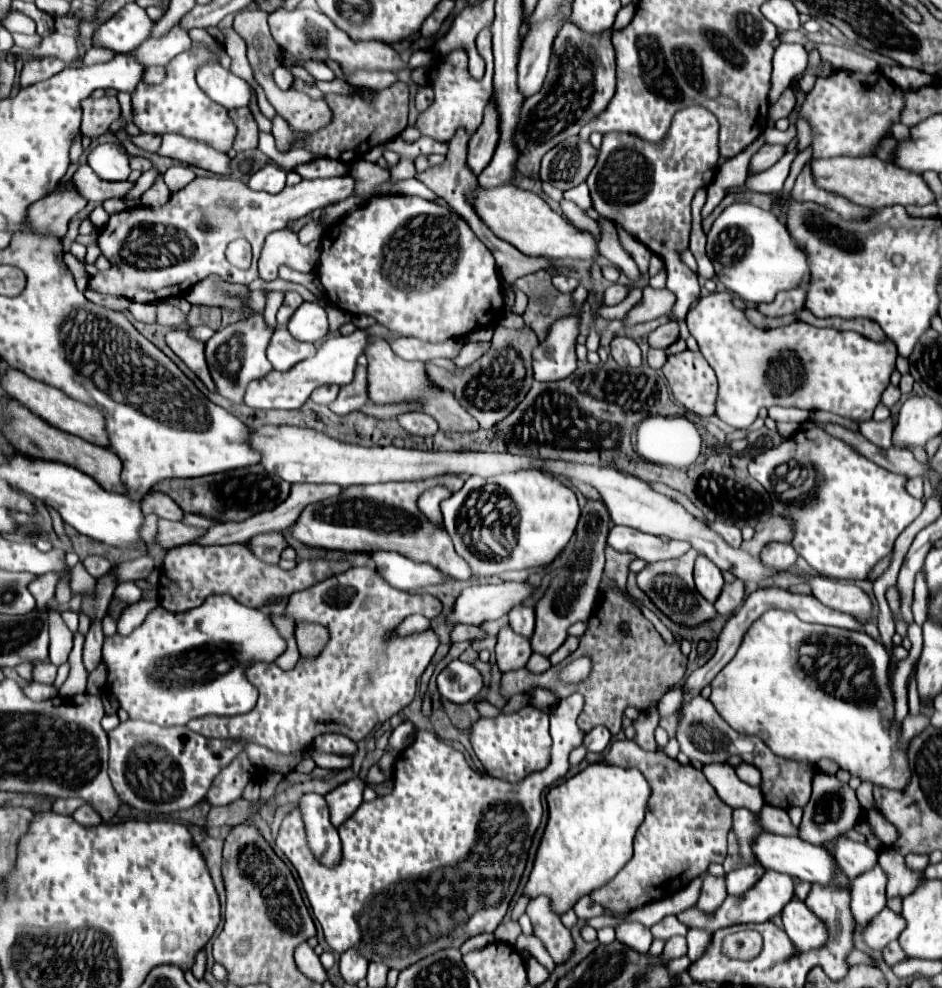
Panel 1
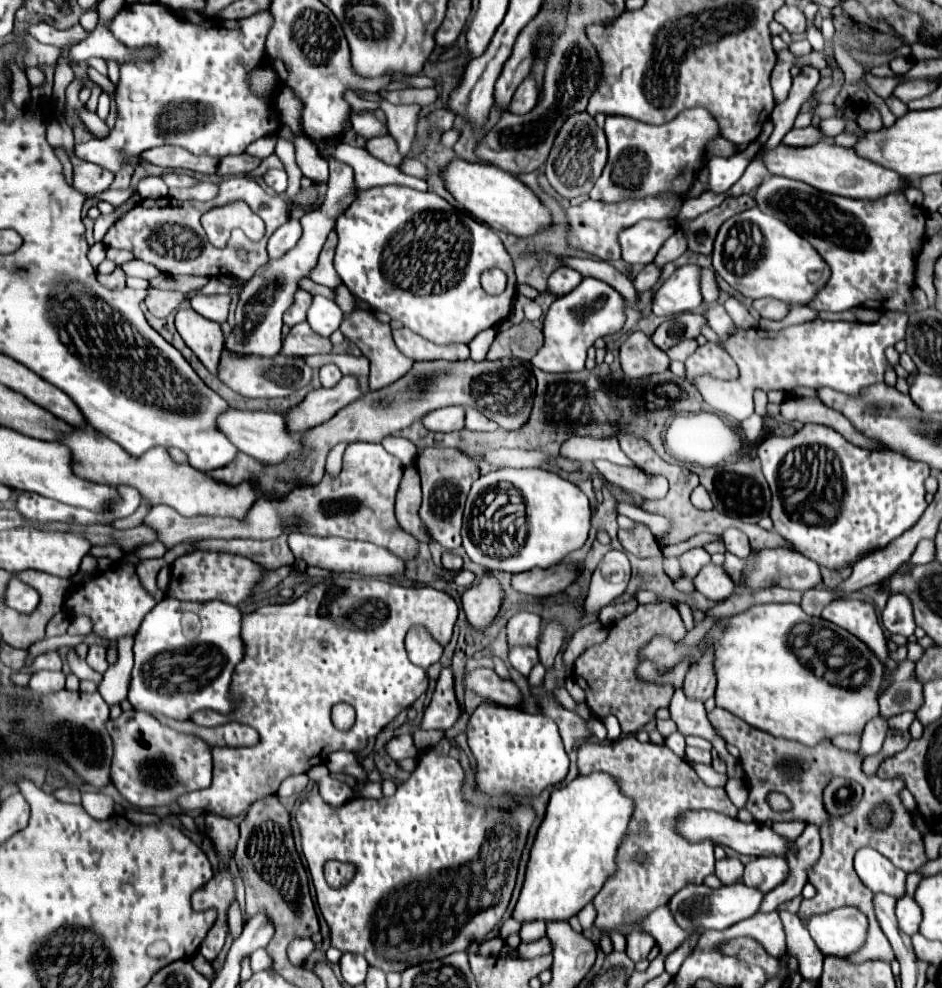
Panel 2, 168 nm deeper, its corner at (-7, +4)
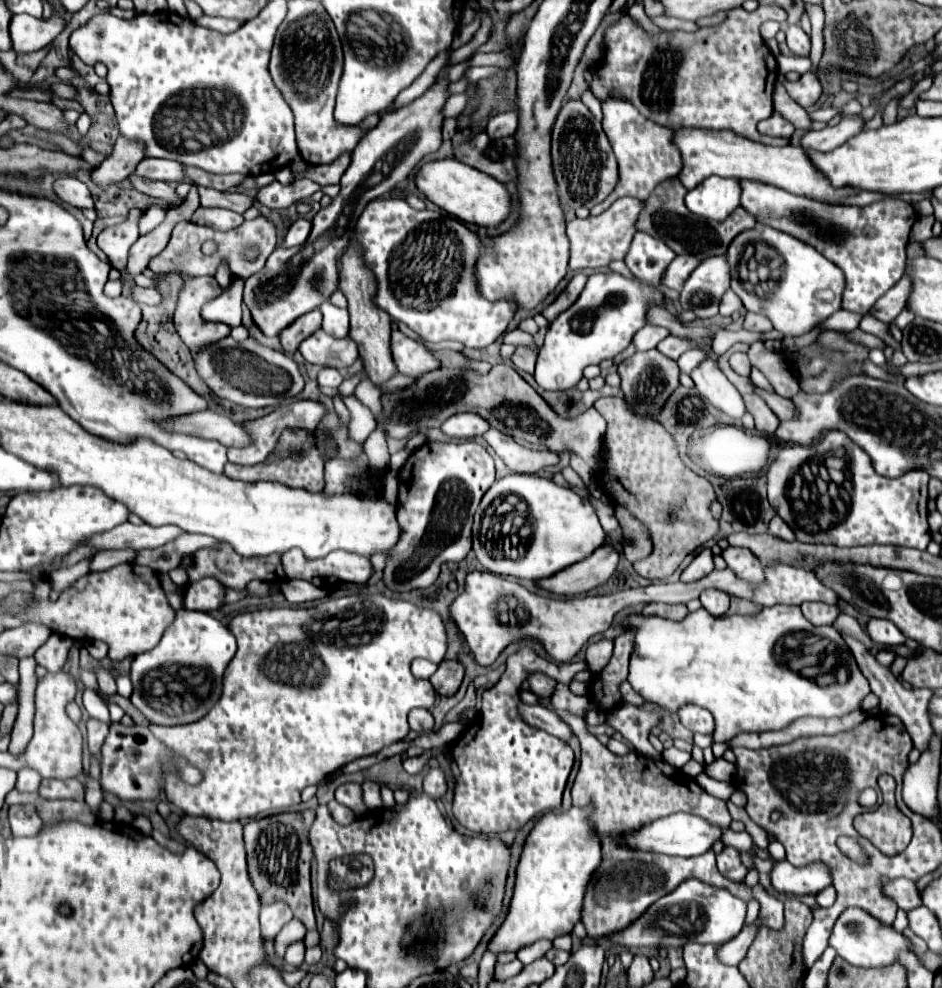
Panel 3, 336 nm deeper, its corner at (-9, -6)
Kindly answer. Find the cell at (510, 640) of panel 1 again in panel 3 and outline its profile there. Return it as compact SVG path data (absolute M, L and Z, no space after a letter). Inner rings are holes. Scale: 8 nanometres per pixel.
M533 673L533 675L529 675L527 683L529 683L529 687L531 687L531 691L533 691L535 695L539 695L539 697L551 697L553 691L555 691L555 683L557 683L557 681L553 681L553 679L547 677L547 675Z

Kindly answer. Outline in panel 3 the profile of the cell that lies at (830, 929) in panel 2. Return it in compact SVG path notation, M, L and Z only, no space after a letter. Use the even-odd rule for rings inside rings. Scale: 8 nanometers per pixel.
M851 907L841 913L833 927L829 945L837 951L839 957L843 957L847 963L855 967L887 967L897 963L899 951L913 951L911 941L905 935L899 935L899 931L895 931L893 925L883 927L879 919L875 919L873 915L859 907Z

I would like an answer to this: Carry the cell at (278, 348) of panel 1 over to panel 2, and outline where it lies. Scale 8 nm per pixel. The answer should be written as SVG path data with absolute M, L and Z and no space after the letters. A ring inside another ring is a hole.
M299 323L291 327L283 341L281 353L287 357L293 355L317 355L317 353L329 353L333 349L331 341L325 337L319 337L307 323Z

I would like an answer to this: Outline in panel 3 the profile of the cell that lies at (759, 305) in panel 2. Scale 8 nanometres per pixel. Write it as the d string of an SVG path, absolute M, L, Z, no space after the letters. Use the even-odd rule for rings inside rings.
M747 313L745 321L743 321L743 329L767 333L767 331L771 331L771 321L765 315L759 315L759 313Z

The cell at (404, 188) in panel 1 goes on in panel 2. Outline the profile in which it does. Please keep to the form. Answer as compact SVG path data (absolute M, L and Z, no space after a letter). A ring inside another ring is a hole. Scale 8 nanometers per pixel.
M339 143L337 147L329 147L323 149L329 151L333 157L339 157L339 161L349 163L355 171L355 187L357 193L365 191L367 187L375 187L375 185L407 185L413 187L417 191L427 191L427 181L399 173L397 167L387 165L379 159L375 159L373 155L369 155L365 149L361 147L349 147L347 143Z

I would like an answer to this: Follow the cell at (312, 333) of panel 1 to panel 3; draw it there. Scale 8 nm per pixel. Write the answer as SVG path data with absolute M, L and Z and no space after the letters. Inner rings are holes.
M329 301L323 303L319 309L323 313L323 329L329 335L333 335L333 337L349 335L349 311L347 309L339 309L339 307L331 305Z

